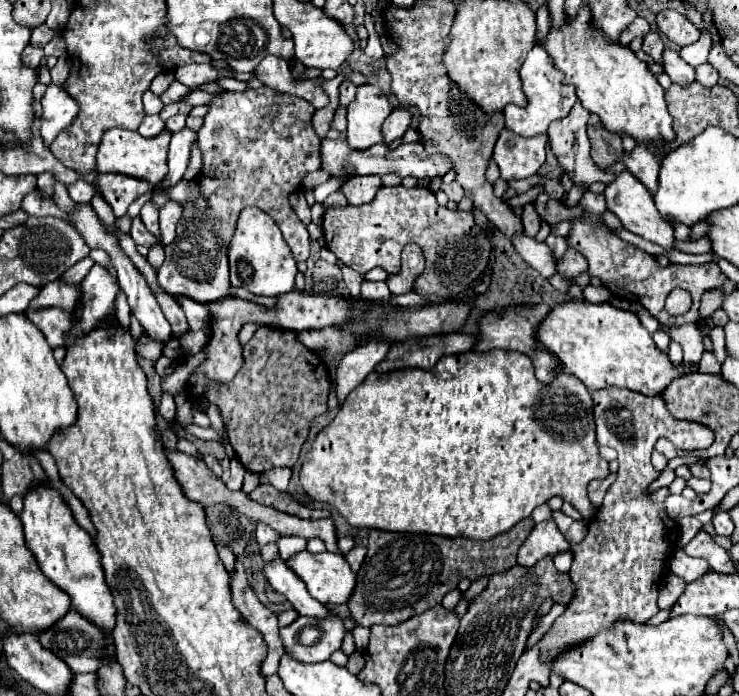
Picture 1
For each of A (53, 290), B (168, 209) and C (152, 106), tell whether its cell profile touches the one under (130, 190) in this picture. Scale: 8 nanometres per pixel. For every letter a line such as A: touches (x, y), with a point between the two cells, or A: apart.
A: apart
B: apart
C: apart

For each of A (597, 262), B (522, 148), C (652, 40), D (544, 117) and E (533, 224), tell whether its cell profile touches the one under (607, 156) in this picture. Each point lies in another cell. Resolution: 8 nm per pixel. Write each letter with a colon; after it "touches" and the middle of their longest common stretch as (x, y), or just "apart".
A: apart
B: apart
C: apart
D: apart
E: apart

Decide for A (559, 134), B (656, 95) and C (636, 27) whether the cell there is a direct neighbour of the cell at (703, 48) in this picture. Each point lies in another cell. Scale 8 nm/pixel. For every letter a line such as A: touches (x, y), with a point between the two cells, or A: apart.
A: apart
B: apart
C: apart

